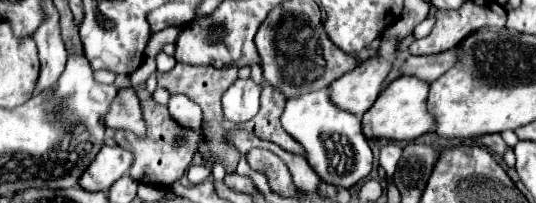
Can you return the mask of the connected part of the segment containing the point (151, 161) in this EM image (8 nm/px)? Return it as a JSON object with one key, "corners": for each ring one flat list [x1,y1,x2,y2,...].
{"corners":[[138,86,136,88,138,92,138,98,140,102,144,104,142,106,142,114,144,114,144,120,146,120,146,136,144,138,136,138,134,134,128,134,124,130,118,130,114,140,118,142,118,146,122,146,124,150,132,152,134,156,134,162,132,162,132,168,130,168,130,176,134,180,140,182,140,172,142,172,142,182,150,184,150,186,170,186,174,180,180,180,188,166,192,164,192,158,194,154,198,152,198,142,200,142,200,132,196,134,188,134,188,130,180,130,180,126,176,126,176,122,170,118,168,114,168,108,166,106,160,106,156,104,150,94,146,92,146,86]]}

